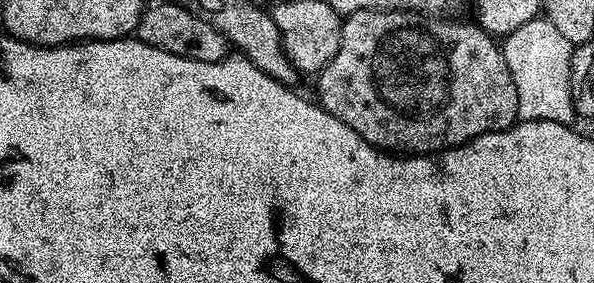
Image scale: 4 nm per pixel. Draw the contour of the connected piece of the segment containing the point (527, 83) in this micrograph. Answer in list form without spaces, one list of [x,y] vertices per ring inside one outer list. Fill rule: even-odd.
[[[538,16],[524,27],[516,27],[501,42],[504,63],[508,63],[508,71],[512,75],[512,83],[516,83],[516,99],[518,100],[518,121],[551,121],[561,125],[570,125],[575,120],[572,107],[572,91],[570,90],[570,64],[572,63],[572,46],[551,21],[545,16]]]

